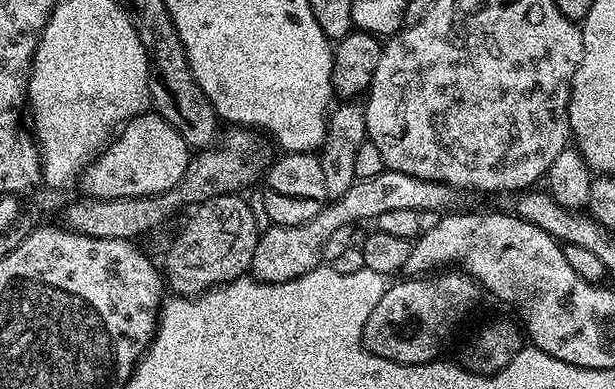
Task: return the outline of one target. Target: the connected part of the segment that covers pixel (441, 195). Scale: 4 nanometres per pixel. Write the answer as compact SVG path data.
M386 168L372 179L357 180L343 197L335 197L327 203L312 219L299 225L275 225L270 229L263 228L258 234L256 251L252 254L250 273L254 280L272 283L288 283L308 271L319 268L323 260L322 252L328 235L340 231L340 227L351 223L373 222L384 211L401 209L407 211L437 210L442 211L450 206L452 190L448 185L435 181L421 181L412 175L404 175L395 169Z

